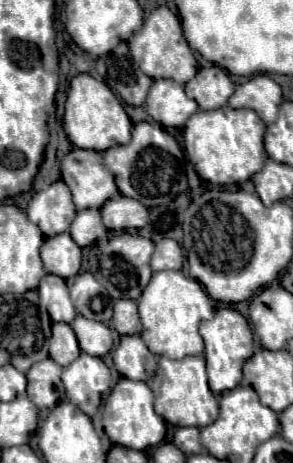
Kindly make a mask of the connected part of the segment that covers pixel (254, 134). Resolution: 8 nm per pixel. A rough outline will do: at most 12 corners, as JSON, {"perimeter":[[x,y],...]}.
{"perimeter":[[247,108],[199,110],[185,152],[211,184],[243,184],[267,160]]}

